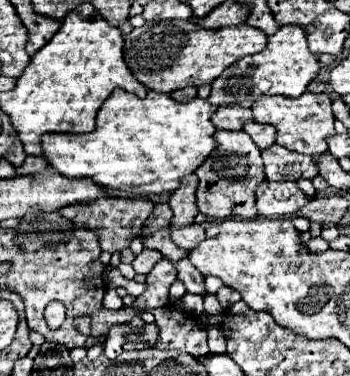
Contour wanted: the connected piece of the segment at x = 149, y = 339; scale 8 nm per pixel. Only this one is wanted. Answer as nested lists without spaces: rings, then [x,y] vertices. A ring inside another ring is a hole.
[[[136,318],[132,324],[124,324],[110,330],[110,336],[104,342],[104,356],[114,360],[124,350],[142,350],[152,348],[154,344],[156,344],[156,324],[146,324]]]

